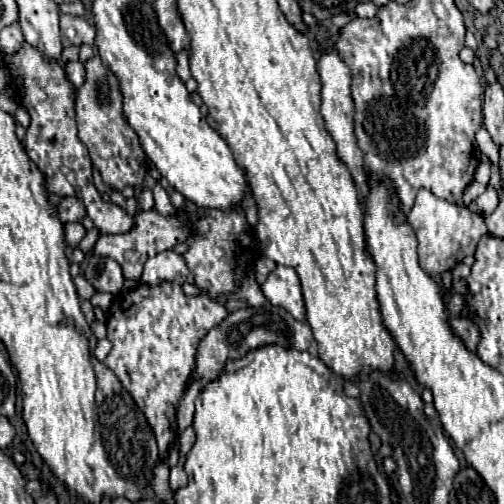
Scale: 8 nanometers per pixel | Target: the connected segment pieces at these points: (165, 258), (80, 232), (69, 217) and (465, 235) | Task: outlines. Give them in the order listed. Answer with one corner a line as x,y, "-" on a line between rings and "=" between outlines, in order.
168,249
146,261
140,281
146,285
156,285
160,281
172,281
172,283
182,285
184,279
188,277
188,273
190,271
188,271
184,257
180,253
=
70,223
70,225
64,225
64,233
66,233
66,243
70,247
76,247
86,235
86,229
82,223
=
64,197
62,203
56,207
56,213
62,223
82,221
86,217
86,207
78,197
=
420,189
416,203
408,215
408,223
418,239
418,257
420,267
430,275
438,277
444,271
450,271
466,255
474,255
478,241
488,233
482,215
468,211
466,207
452,205
444,199
438,199
428,189

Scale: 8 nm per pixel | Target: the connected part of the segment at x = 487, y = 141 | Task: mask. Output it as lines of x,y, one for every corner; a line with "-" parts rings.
482,125
478,131
476,131
476,143
478,143
480,151
488,155
491,163
498,166
498,148
496,147
496,143
492,141
492,137
490,137
490,133
488,133
488,129
486,129
484,125

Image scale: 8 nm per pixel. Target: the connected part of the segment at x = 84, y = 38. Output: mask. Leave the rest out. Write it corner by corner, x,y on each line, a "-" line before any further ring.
60,11
59,26
63,47
82,45
82,43
88,43
94,47
96,29
88,25
82,17
74,17

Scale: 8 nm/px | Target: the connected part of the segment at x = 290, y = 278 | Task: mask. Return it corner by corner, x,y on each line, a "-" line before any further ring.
278,265
262,283
262,293
272,305
286,309
296,321
306,321
300,279
292,267

